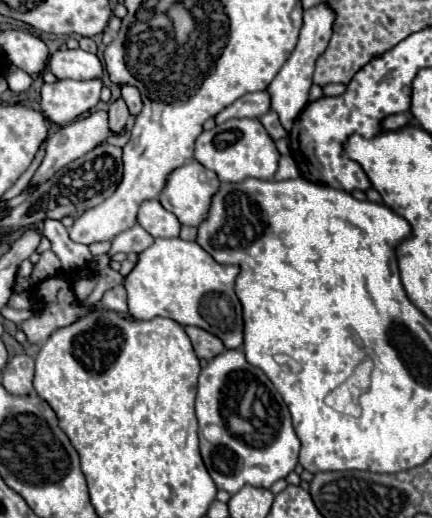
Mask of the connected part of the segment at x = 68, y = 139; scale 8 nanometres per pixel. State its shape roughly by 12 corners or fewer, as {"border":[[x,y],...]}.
{"border":[[93,112],[47,138],[31,186],[111,136],[107,112]]}

